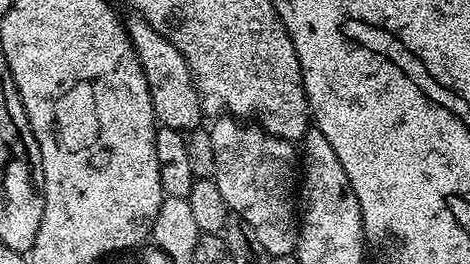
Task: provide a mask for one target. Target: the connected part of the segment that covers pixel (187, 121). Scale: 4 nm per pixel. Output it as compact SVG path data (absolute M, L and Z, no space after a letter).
M133 17L133 20L128 20L127 30L139 57L139 65L147 77L154 120L162 127L170 127L182 133L198 130L203 120L201 95L197 92L193 74L183 53L179 53L179 49L175 49L175 45L171 45L171 41L167 41L167 37L159 34L145 19Z

